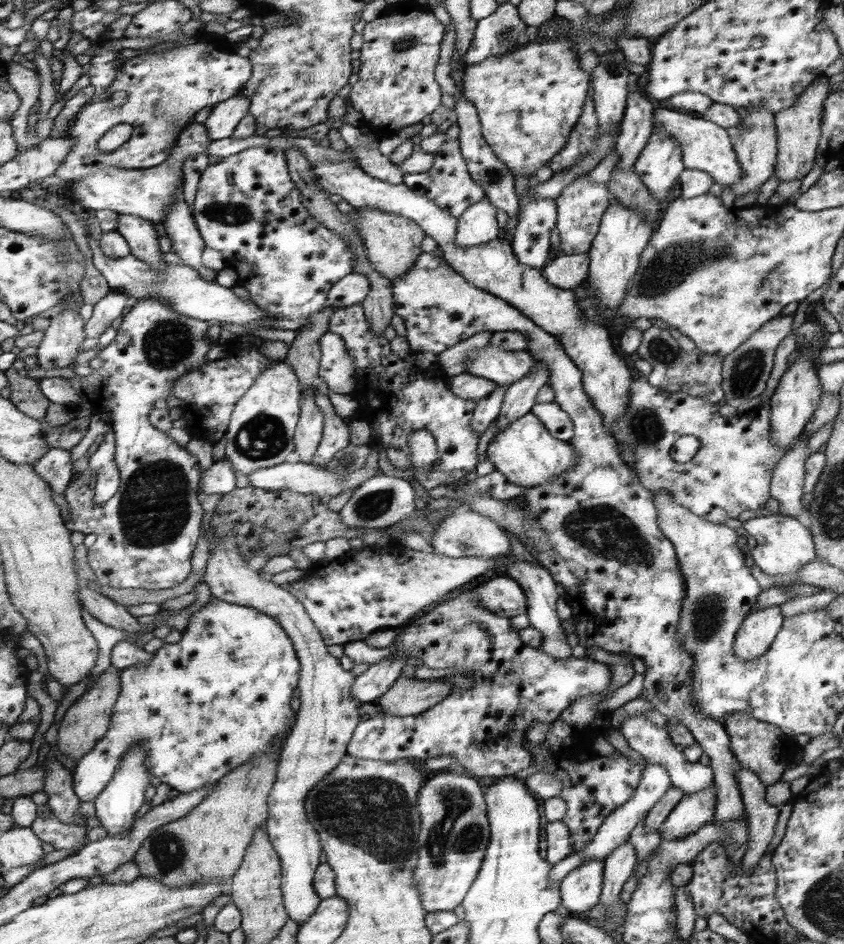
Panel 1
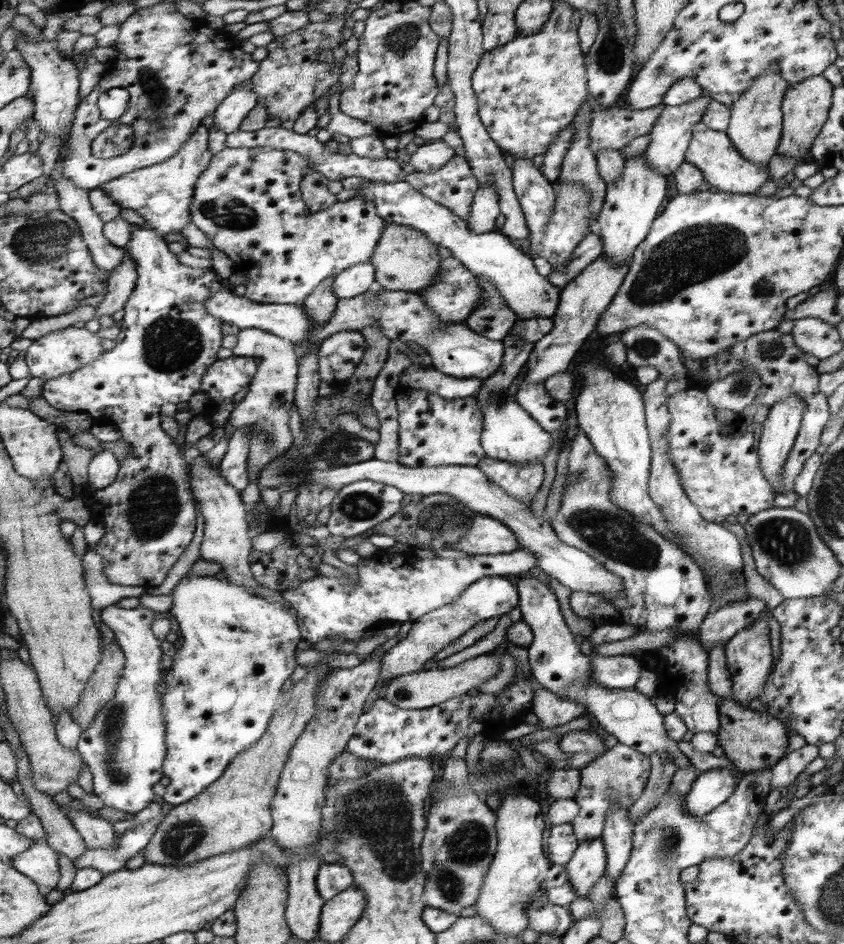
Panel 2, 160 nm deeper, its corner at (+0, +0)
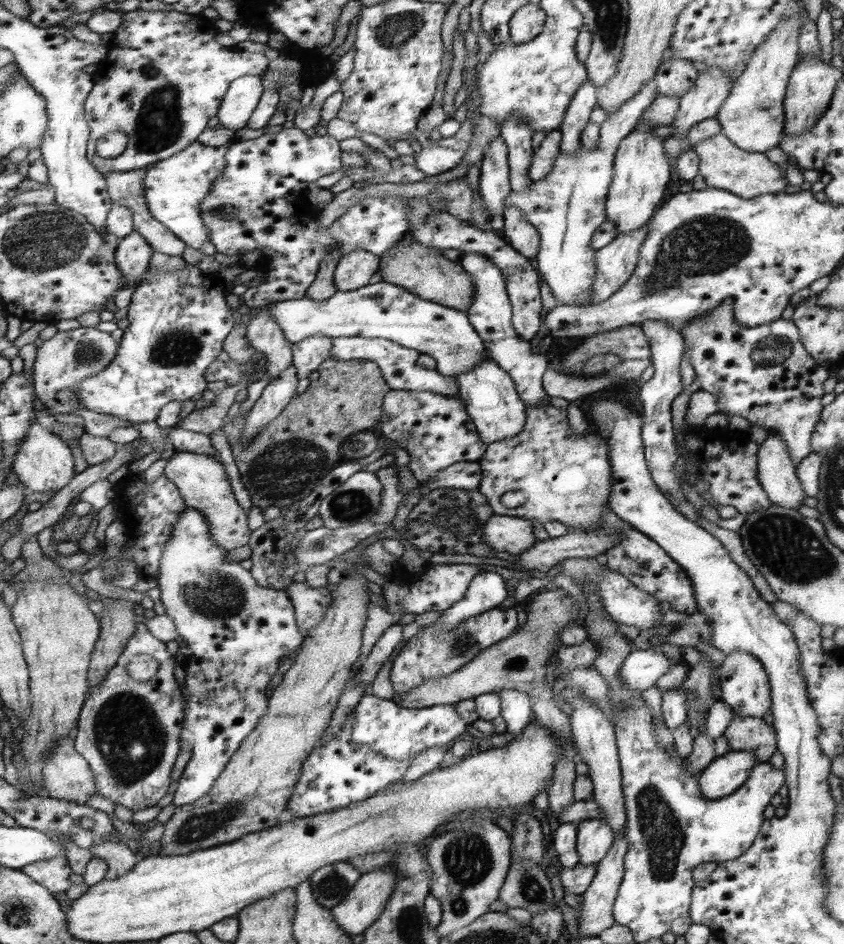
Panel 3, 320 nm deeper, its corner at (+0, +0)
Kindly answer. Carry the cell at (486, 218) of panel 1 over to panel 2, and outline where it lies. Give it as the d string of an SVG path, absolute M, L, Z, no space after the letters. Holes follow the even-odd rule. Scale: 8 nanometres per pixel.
M494 186L479 188L473 196L466 224L477 233L492 232L496 230L496 219L500 214L496 188Z

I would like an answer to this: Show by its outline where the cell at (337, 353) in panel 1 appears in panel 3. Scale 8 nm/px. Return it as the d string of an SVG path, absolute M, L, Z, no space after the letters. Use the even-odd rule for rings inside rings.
M351 336L346 338L332 339L331 356L335 364L345 364L346 362L357 363L359 361L372 361L377 363L382 371L387 385L391 390L409 390L409 391L430 391L444 396L456 396L457 384L455 376L444 376L434 369L424 367L418 364L420 353L411 348L404 348L391 340L379 338L364 338L363 336Z

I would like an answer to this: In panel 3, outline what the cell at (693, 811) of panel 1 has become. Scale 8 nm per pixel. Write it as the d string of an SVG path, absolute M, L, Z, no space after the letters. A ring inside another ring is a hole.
M728 751L716 757L699 775L698 788L710 800L722 800L734 794L750 779L751 770L759 763L748 751Z

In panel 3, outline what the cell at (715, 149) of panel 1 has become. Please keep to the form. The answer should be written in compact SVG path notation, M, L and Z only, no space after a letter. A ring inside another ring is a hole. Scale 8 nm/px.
M722 133L699 140L692 149L700 157L699 175L704 177L708 187L726 190L741 196L742 199L751 200L764 194L784 193L789 186L782 169L768 156L759 152L746 152Z

